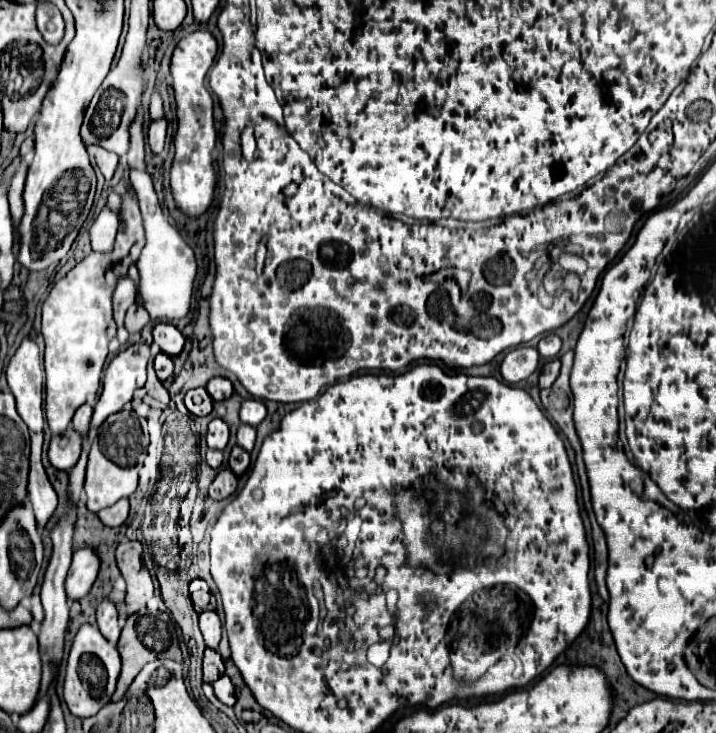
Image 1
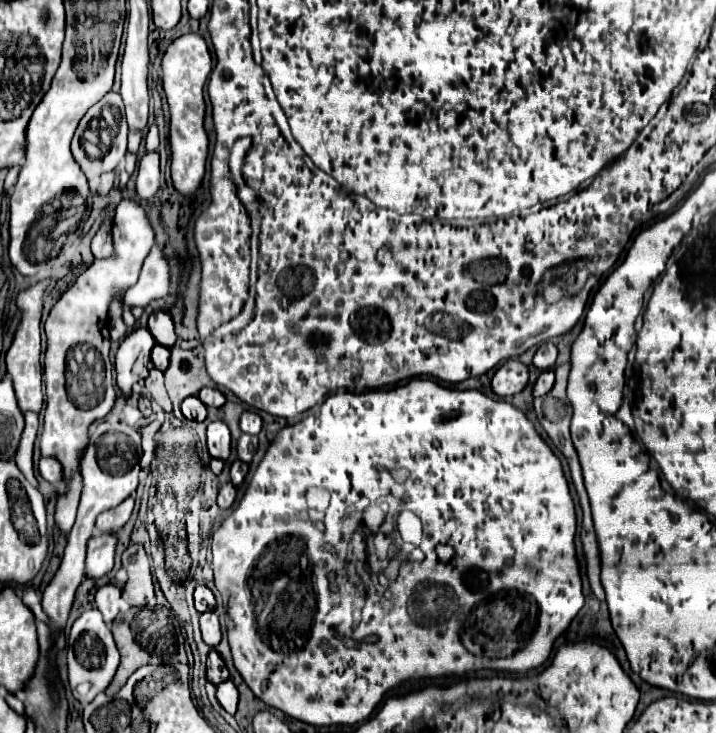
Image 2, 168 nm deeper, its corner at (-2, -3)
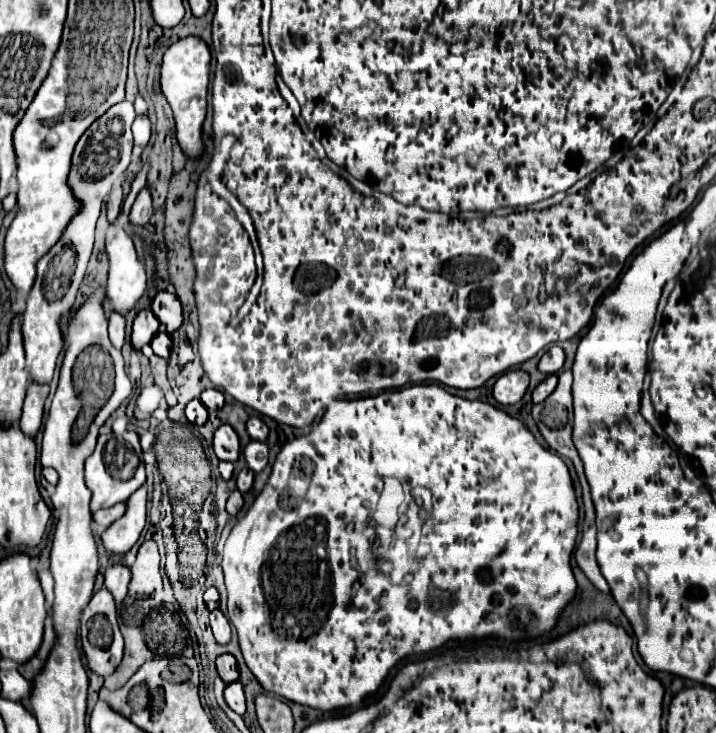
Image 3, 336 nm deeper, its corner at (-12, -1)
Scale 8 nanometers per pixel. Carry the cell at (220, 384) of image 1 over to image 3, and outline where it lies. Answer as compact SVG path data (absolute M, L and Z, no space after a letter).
M204 390L200 396L200 402L210 410L220 410L224 406L224 394L220 390Z

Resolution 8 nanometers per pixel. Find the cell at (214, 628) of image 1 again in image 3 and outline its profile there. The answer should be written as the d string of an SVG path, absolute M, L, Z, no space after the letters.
M220 608L210 612L210 626L212 626L214 638L216 638L218 644L228 644L230 642L230 622Z

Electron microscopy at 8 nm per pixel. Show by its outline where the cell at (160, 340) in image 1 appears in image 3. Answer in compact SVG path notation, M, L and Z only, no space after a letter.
M158 292L152 300L152 312L168 334L174 334L182 326L182 304L174 292Z

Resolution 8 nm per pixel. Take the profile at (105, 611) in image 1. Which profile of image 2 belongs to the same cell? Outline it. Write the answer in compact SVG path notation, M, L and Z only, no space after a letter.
M108 582L108 584L104 584L96 590L96 606L102 612L106 624L112 624L112 620L120 612L120 606L118 606L120 604L120 594L122 594L122 588L114 582Z

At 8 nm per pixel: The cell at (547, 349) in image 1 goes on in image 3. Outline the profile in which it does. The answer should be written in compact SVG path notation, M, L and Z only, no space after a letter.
M550 346L542 358L540 358L540 364L538 364L538 370L544 372L544 374L556 374L560 372L564 364L564 350L560 346Z

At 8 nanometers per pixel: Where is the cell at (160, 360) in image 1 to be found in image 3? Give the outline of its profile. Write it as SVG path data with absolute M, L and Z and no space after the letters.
M162 330L154 336L154 342L152 342L152 350L156 356L160 358L170 358L170 352L172 352L172 338Z

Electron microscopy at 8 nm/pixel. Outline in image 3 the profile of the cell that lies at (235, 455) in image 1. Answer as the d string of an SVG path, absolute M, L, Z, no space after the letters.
M244 468L240 474L238 474L238 490L244 494L252 488L252 482L254 482L254 472L250 468Z

